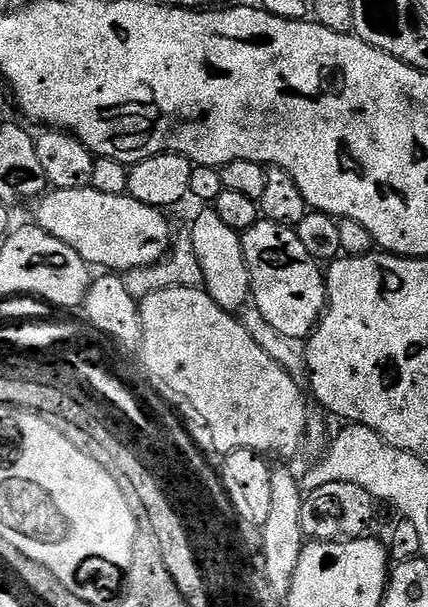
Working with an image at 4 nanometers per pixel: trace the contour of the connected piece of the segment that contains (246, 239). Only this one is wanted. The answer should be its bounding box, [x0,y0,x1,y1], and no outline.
[242,219,328,341]

